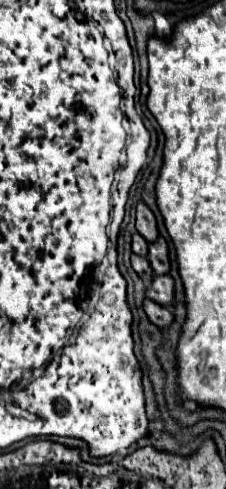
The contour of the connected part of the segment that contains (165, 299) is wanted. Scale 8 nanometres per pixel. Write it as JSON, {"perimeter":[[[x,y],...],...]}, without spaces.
{"perimeter":[[[154,276],[152,288],[148,288],[148,298],[162,304],[172,306],[174,304],[174,280],[172,276]]]}

